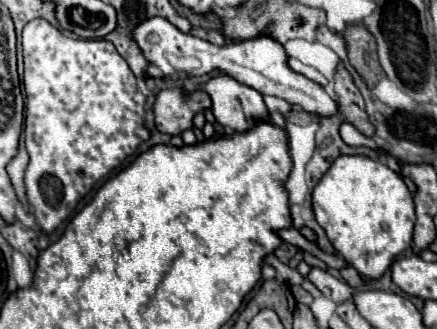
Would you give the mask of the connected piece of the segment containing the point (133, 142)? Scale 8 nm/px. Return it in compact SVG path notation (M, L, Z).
M36 18L30 20L24 26L22 32L22 46L24 46L24 90L26 90L26 120L24 120L24 136L26 136L26 150L30 154L30 162L24 174L24 184L26 184L26 196L30 202L32 212L36 214L36 220L42 228L42 232L52 234L76 208L78 200L82 196L86 196L94 184L104 178L108 172L112 172L114 168L118 168L130 154L136 152L136 148L140 146L140 142L148 140L148 130L144 128L144 104L146 104L146 96L138 90L136 86L136 76L132 74L132 70L128 68L126 60L116 52L114 44L108 40L86 40L86 38L72 38L66 36L62 30L58 30L56 26L52 26L50 22L46 22L44 18Z

